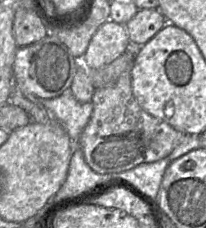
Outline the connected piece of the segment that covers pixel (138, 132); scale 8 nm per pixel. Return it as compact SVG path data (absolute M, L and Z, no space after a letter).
M131 71L123 72L115 85L95 89L92 96L92 114L79 138L88 166L97 174L118 174L135 168L140 164L153 163L167 157L187 135L180 133L169 124L149 115L136 101L131 84Z

